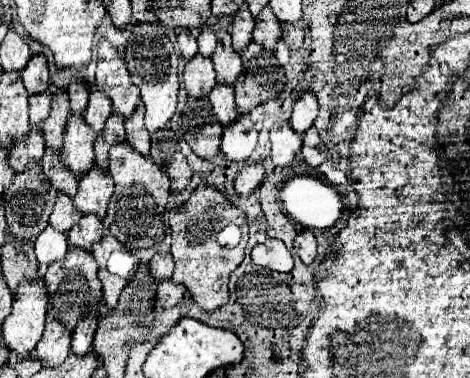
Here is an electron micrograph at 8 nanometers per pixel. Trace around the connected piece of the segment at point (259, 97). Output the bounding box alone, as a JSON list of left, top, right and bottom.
[235,41,285,115]

